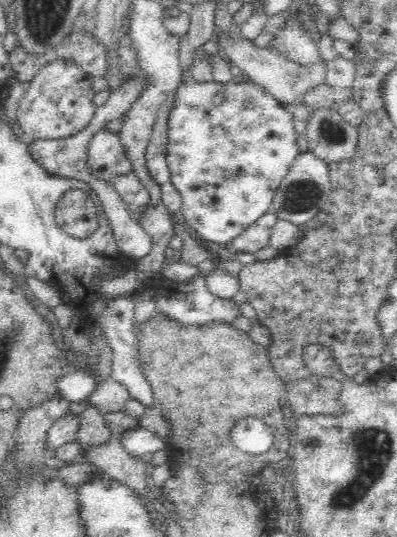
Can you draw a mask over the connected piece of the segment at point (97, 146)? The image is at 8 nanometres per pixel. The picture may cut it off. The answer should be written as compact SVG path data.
M103 125L97 132L94 132L87 145L87 170L92 178L104 182L120 196L120 202L124 204L129 216L139 223L139 220L147 214L151 195L149 195L149 189L139 180L128 158L125 145L119 140L121 140L121 133L111 131L107 125Z

